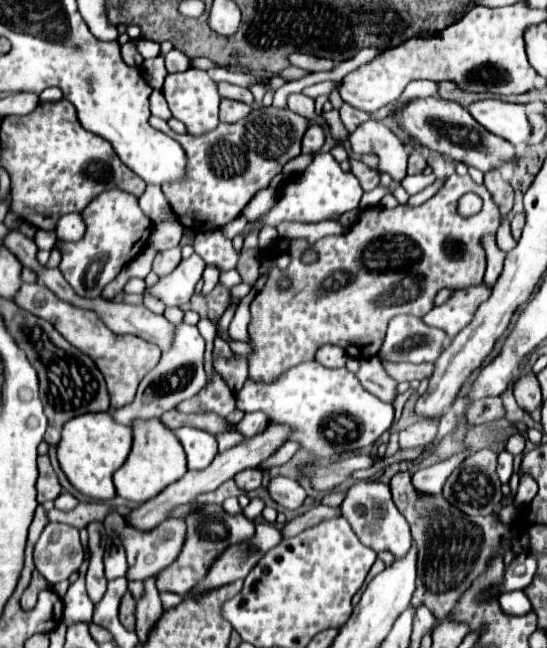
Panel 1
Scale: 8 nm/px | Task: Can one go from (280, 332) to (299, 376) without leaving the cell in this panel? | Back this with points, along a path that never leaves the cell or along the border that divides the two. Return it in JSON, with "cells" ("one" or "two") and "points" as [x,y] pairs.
{"cells":"two","points":[[249,379],[254,379],[257,382],[273,383],[274,379],[280,378],[280,375],[284,374],[290,367],[316,360]]}

